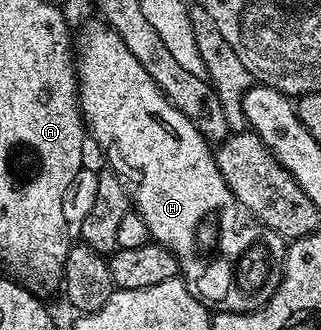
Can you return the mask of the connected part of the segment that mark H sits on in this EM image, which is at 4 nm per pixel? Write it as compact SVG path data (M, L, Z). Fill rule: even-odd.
M95 21L80 35L80 43L78 39L78 50L74 55L76 64L76 82L78 84L78 98L80 101L80 114L84 120L87 134L104 150L104 155L108 158L108 163L113 172L124 180L128 194L130 196L131 206L142 217L142 221L146 221L146 229L150 229L152 239L160 243L163 247L169 247L172 256L178 261L180 266L180 275L184 280L184 284L188 286L188 292L194 298L200 300L205 305L213 305L212 303L220 303L223 310L233 311L234 313L242 313L243 311L257 311L258 308L264 307L266 301L270 301L270 297L278 289L280 277L284 274L284 252L286 250L286 240L284 236L269 231L267 229L255 229L256 231L248 231L248 227L244 224L246 220L246 212L242 204L234 197L234 193L230 189L230 185L226 185L226 181L222 177L222 173L216 164L216 156L213 148L207 139L202 137L202 133L198 133L198 129L194 129L194 124L190 122L190 117L186 117L186 113L182 113L182 109L178 109L166 97L166 93L162 93L162 89L158 87L154 81L154 77L150 77L150 73L146 73L146 69L142 69L142 65L134 57L134 53L130 53L130 49L126 49L126 45L122 41L122 37L118 37L118 33L107 23L103 21Z

